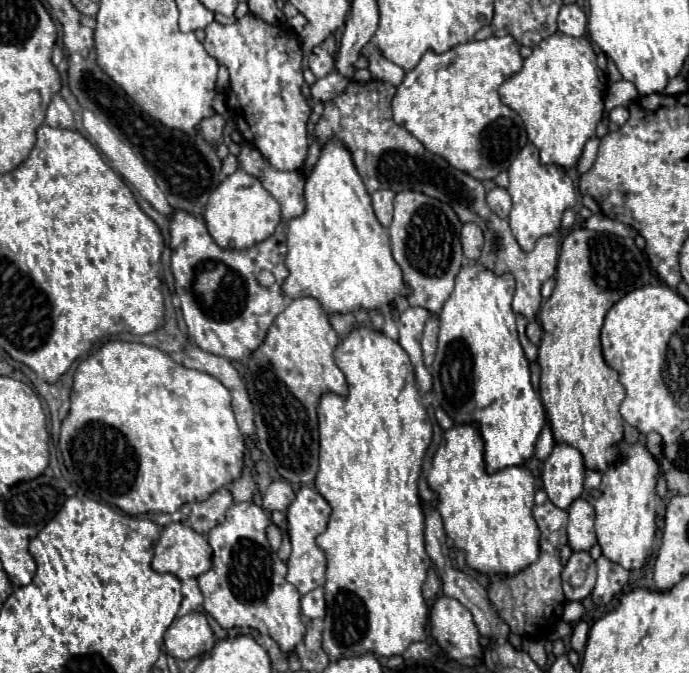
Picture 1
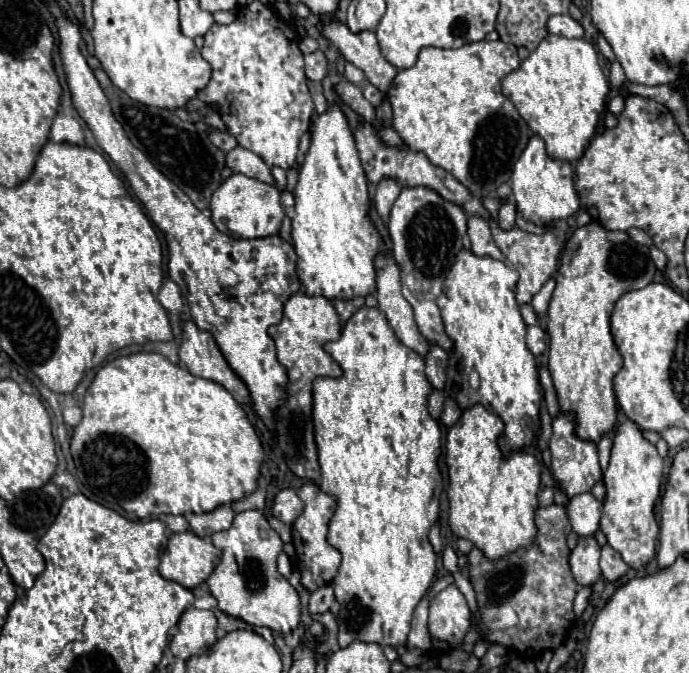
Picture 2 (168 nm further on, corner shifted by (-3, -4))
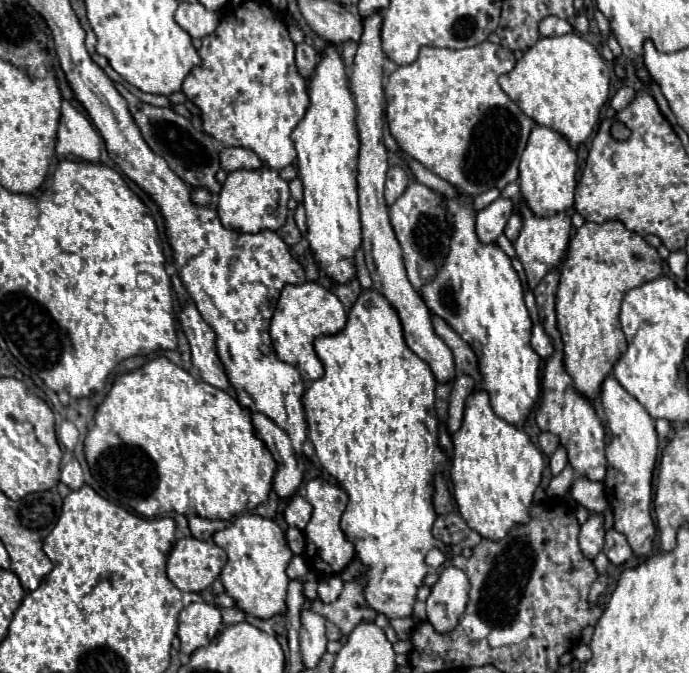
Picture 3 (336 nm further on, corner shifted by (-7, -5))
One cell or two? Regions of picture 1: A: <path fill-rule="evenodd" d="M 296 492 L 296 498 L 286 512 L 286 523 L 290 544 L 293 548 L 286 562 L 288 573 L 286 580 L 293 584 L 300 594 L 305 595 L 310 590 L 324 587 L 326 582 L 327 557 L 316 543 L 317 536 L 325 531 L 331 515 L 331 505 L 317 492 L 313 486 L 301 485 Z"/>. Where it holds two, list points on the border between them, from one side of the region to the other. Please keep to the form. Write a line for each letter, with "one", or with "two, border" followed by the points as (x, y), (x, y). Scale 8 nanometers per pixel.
A: one

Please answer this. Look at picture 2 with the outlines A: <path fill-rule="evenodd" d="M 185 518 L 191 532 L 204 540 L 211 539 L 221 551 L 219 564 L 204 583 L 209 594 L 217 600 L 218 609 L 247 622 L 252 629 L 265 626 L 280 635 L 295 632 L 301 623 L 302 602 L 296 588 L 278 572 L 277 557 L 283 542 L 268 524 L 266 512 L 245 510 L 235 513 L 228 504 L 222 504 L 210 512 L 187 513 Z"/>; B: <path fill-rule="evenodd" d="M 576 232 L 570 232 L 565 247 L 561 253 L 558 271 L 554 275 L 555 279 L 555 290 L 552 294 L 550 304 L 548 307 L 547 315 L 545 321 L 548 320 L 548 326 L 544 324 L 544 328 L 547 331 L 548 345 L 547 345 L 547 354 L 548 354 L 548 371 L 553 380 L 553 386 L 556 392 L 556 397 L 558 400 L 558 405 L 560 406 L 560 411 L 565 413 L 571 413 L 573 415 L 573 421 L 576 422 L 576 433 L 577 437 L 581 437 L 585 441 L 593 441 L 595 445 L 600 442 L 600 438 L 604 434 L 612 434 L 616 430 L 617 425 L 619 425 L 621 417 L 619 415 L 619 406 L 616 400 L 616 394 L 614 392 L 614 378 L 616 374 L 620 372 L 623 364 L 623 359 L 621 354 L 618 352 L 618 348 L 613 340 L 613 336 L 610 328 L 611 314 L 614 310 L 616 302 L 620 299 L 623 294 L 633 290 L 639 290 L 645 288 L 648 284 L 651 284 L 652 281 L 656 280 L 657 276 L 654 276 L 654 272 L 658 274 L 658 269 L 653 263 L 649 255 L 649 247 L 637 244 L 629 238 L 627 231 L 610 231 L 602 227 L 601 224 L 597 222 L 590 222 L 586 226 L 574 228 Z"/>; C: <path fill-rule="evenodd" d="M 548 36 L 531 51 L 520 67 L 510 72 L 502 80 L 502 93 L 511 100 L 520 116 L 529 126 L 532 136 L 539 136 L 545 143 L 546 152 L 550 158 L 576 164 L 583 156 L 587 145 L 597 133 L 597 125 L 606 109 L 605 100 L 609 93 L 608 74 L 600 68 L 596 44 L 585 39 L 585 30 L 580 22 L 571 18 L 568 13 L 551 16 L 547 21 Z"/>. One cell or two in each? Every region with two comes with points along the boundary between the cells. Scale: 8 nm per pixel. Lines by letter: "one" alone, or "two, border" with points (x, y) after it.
A: two, border (235, 513), (229, 528), (217, 531), (211, 538)
B: one
C: two, border (549, 34), (556, 33), (568, 38), (584, 37)

